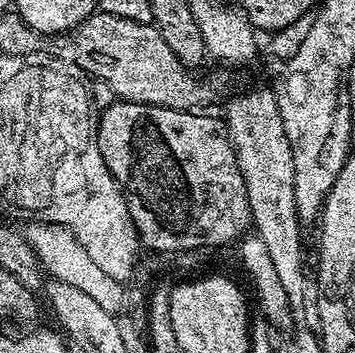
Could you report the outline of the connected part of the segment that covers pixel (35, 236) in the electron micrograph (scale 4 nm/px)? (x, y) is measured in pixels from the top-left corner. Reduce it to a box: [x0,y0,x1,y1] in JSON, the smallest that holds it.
[21,221,124,315]

